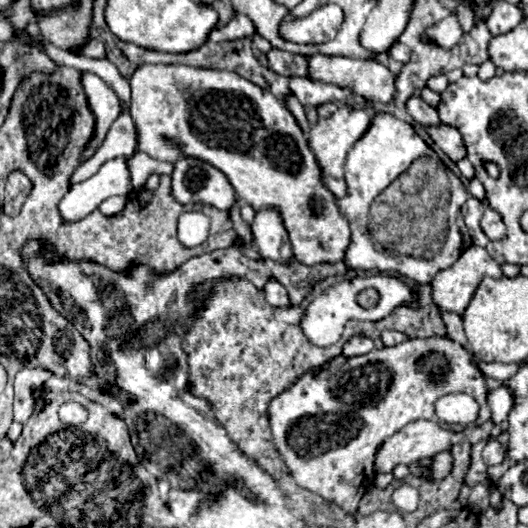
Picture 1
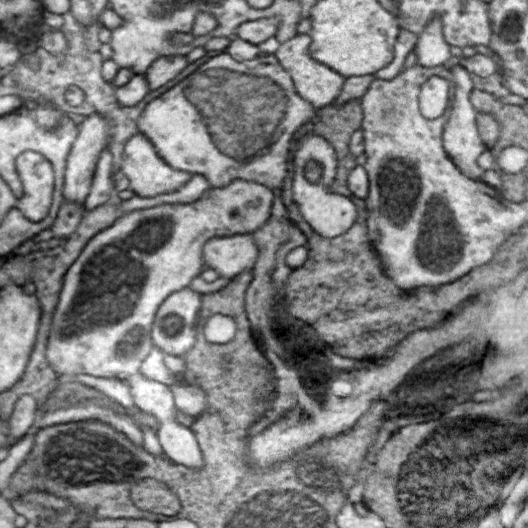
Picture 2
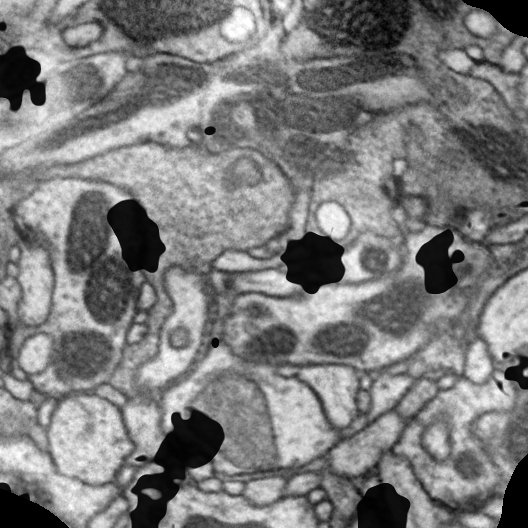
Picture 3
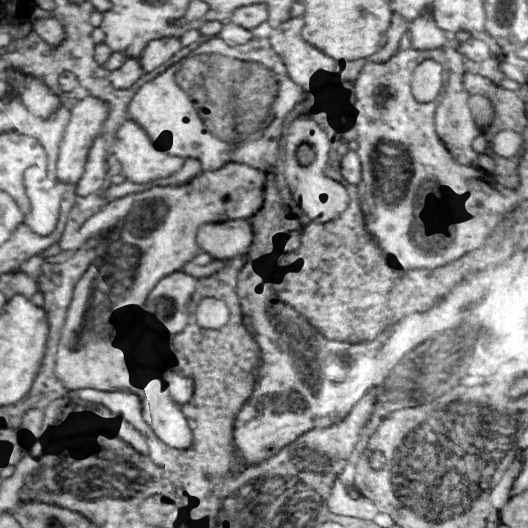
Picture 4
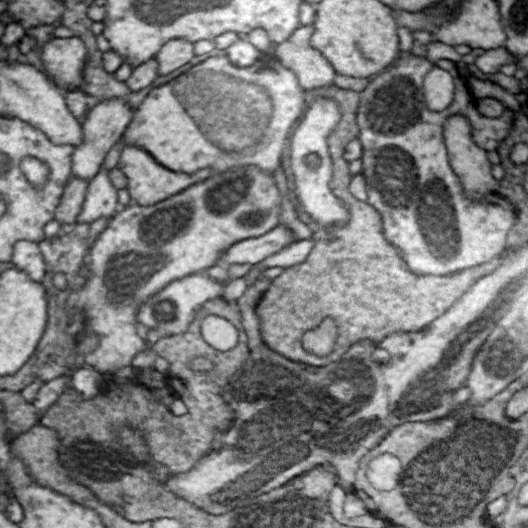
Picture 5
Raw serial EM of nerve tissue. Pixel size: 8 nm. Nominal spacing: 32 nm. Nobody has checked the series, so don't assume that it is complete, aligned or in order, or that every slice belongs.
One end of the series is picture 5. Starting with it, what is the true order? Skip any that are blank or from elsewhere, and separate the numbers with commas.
5, 3, 1, 4, 2

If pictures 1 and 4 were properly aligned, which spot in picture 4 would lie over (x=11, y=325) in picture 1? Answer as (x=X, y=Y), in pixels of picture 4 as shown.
(x=281, y=508)

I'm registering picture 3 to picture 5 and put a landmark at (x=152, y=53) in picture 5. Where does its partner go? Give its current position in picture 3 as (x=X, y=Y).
(x=282, y=502)

